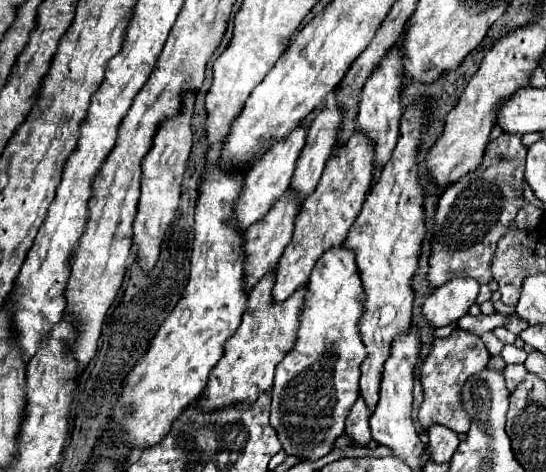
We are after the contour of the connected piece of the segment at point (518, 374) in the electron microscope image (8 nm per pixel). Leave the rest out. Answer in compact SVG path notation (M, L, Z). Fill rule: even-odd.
M524 364L506 365L506 369L504 369L504 379L506 379L506 387L508 387L510 391L514 391L518 383L520 383L520 381L524 381L526 373L528 373L528 371L526 371ZM508 381L510 381L510 383L508 383Z

